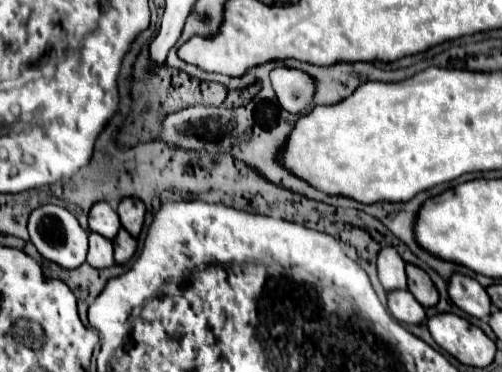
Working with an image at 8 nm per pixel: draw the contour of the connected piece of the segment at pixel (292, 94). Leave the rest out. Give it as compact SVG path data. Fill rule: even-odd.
M277 67L271 71L271 85L279 105L283 105L283 109L289 113L299 113L311 103L315 93L315 81L311 81L309 75L287 67Z

